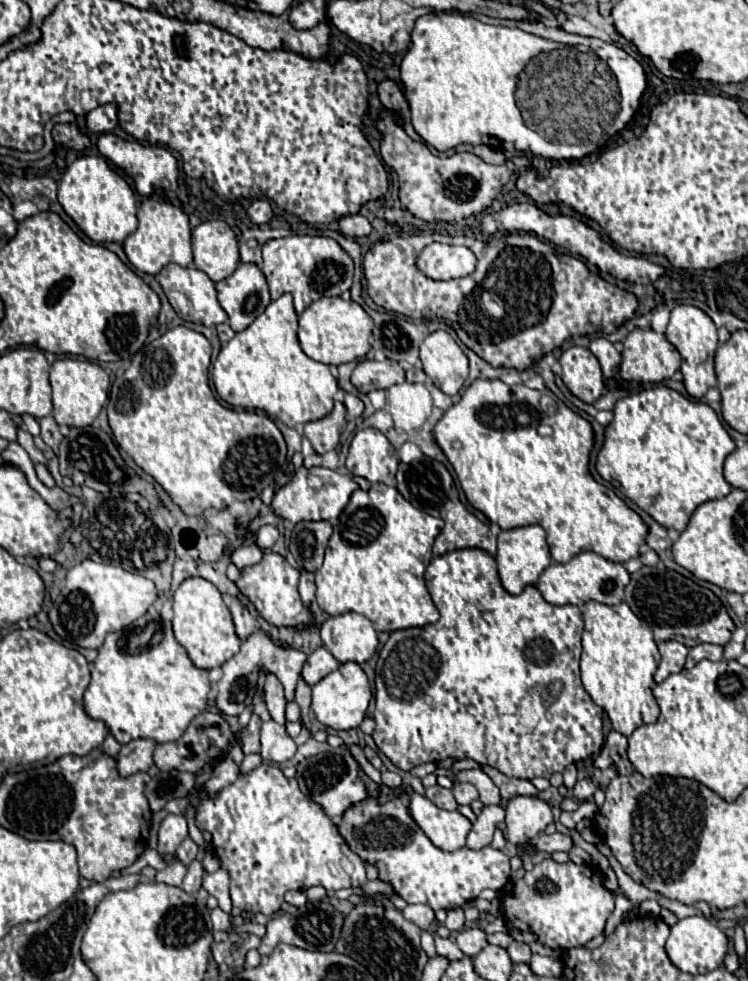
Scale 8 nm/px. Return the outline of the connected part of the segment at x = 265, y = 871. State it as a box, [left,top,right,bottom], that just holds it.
[195,763,367,915]

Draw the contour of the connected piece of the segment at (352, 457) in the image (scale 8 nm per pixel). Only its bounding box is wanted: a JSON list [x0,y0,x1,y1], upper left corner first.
[347,431,397,485]

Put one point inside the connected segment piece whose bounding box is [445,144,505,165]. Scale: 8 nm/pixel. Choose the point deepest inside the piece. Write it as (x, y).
(490, 155)

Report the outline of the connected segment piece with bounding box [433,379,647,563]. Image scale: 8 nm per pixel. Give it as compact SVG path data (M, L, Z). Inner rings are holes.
M475 379L461 395L461 401L449 407L443 417L433 427L433 439L447 455L453 465L457 479L465 491L467 501L481 511L491 523L501 529L515 529L523 525L541 525L546 532L546 540L551 549L551 557L557 563L567 563L573 555L583 551L593 551L609 561L625 563L639 555L639 547L645 541L647 527L641 517L631 511L625 501L621 501L605 485L597 483L589 475L589 453L593 447L591 425L573 413L565 403L559 401L559 411L551 419L553 435L541 437L535 427L521 425L511 415L511 407L535 407L539 409L541 391L529 389L527 385L505 385L497 379ZM491 407L497 407L497 415L491 415Z

